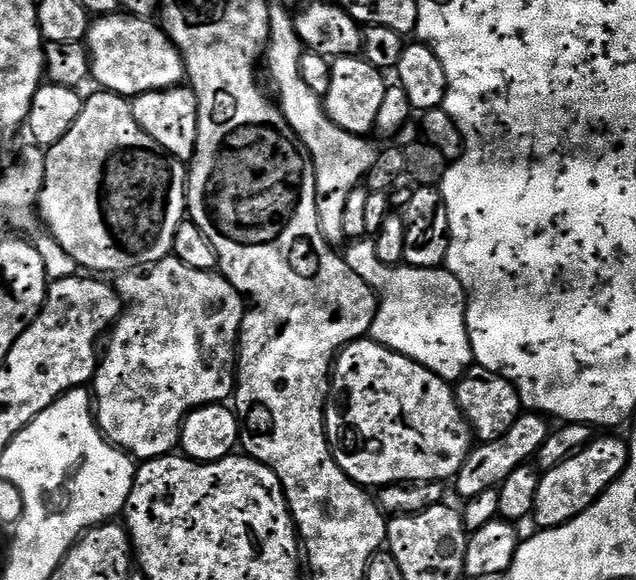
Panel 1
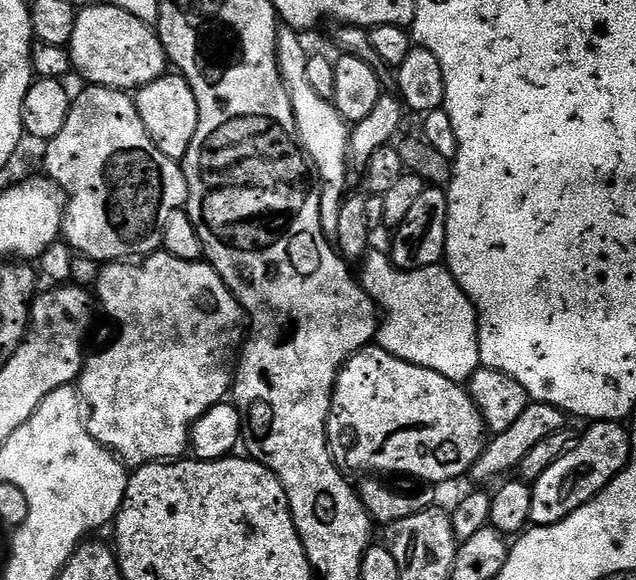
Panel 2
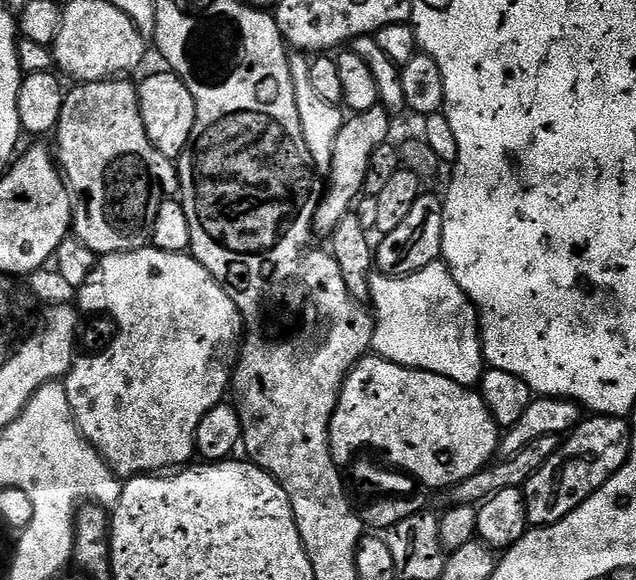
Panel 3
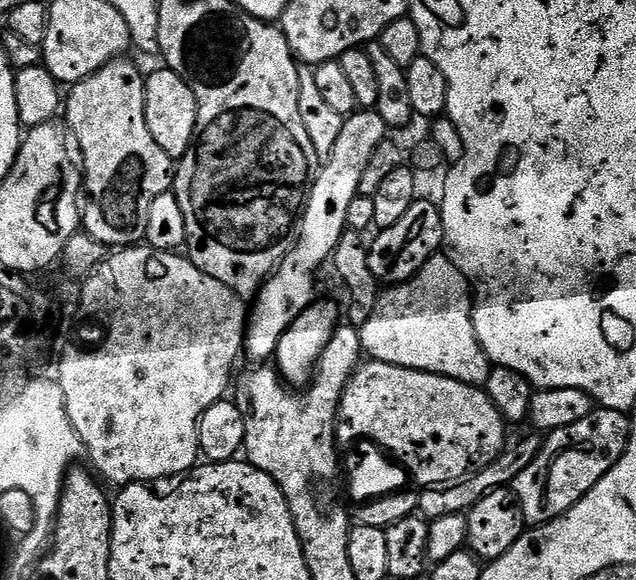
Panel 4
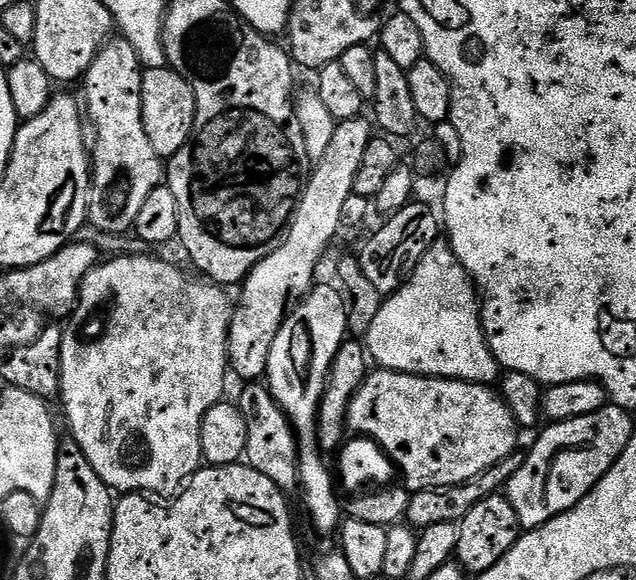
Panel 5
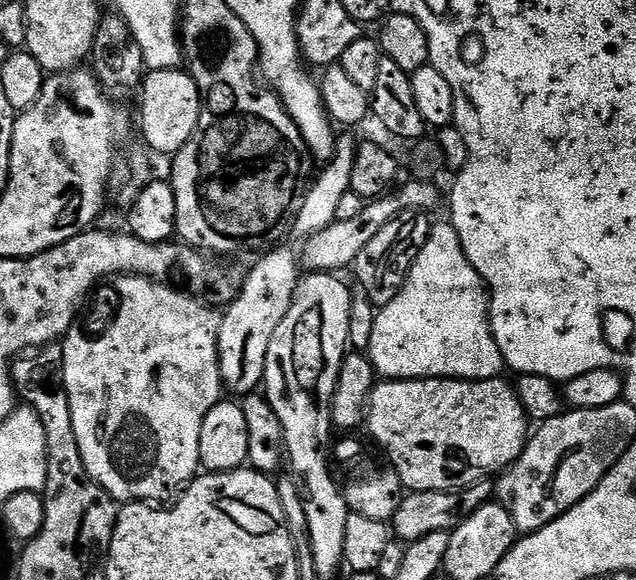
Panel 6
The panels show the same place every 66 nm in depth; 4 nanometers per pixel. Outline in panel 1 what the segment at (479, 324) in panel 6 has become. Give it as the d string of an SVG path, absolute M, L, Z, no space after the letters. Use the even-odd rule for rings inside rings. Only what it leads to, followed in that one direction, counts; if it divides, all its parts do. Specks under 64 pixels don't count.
M372 238L353 240L347 245L350 270L376 291L378 303L372 323L371 339L426 366L442 379L455 382L473 367L468 337L468 298L462 282L447 267L391 268L380 261Z

